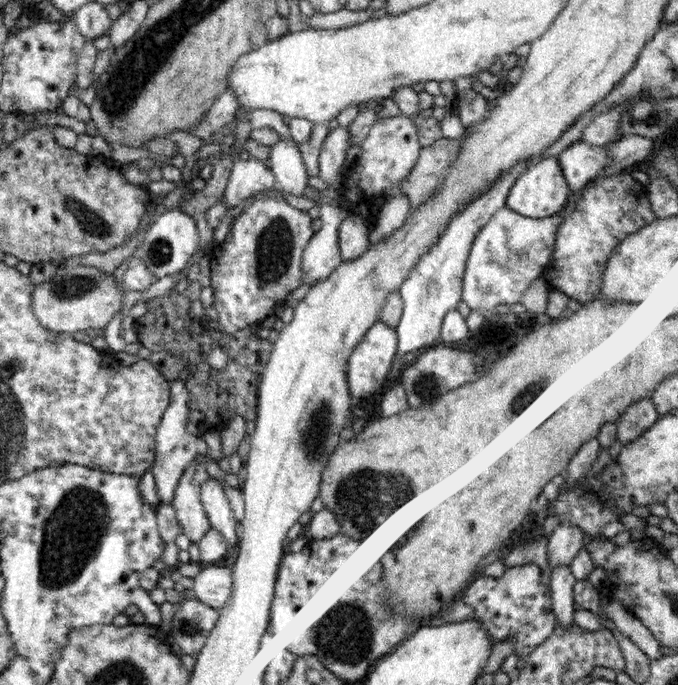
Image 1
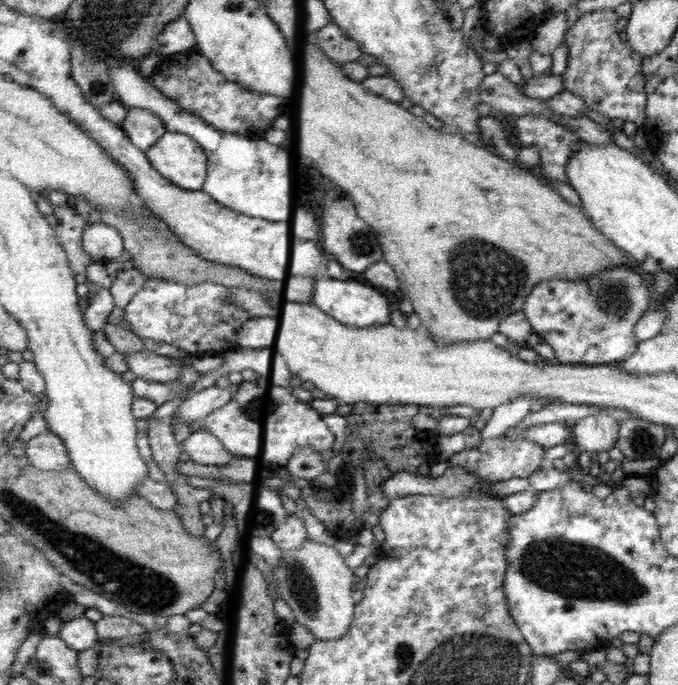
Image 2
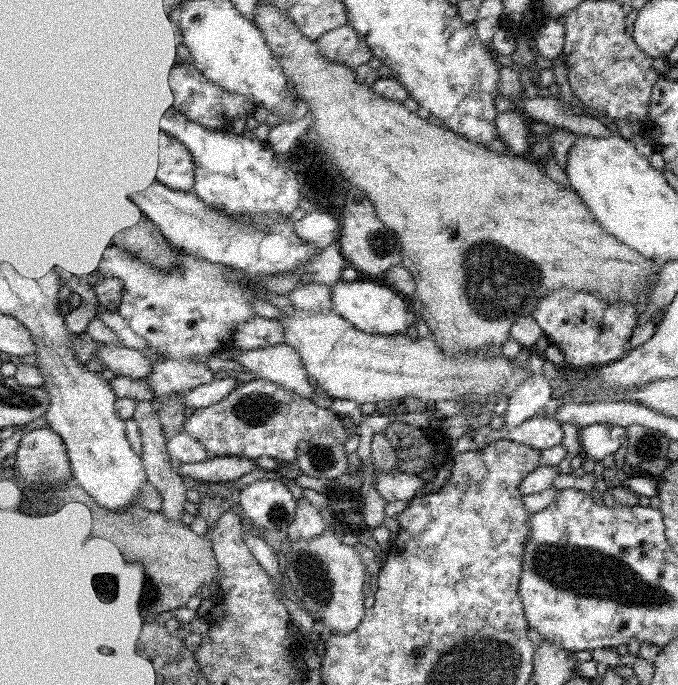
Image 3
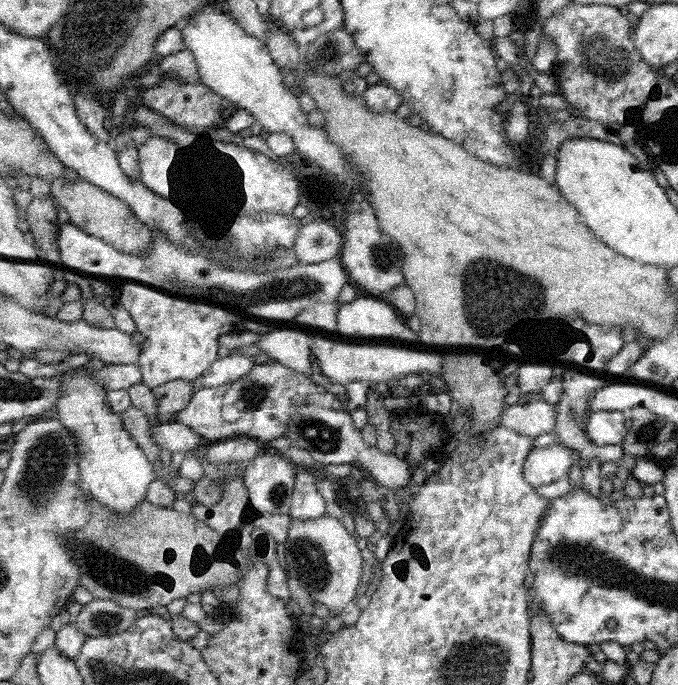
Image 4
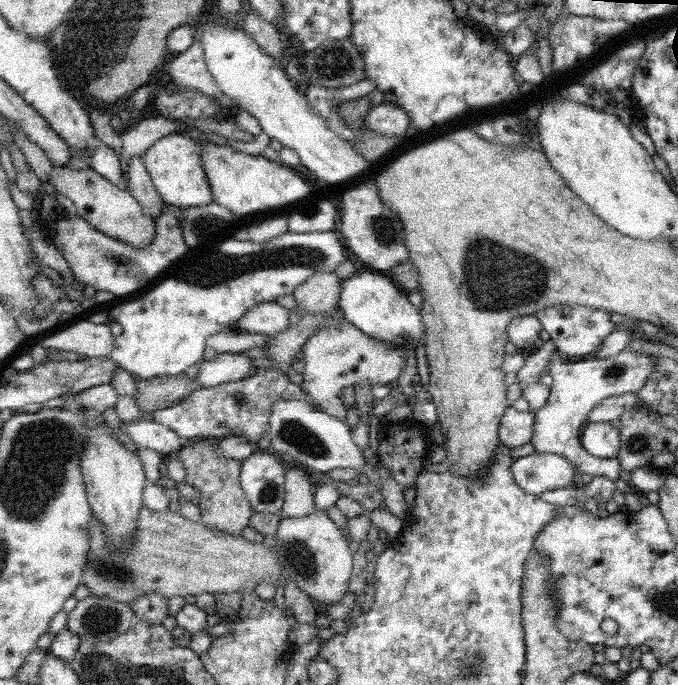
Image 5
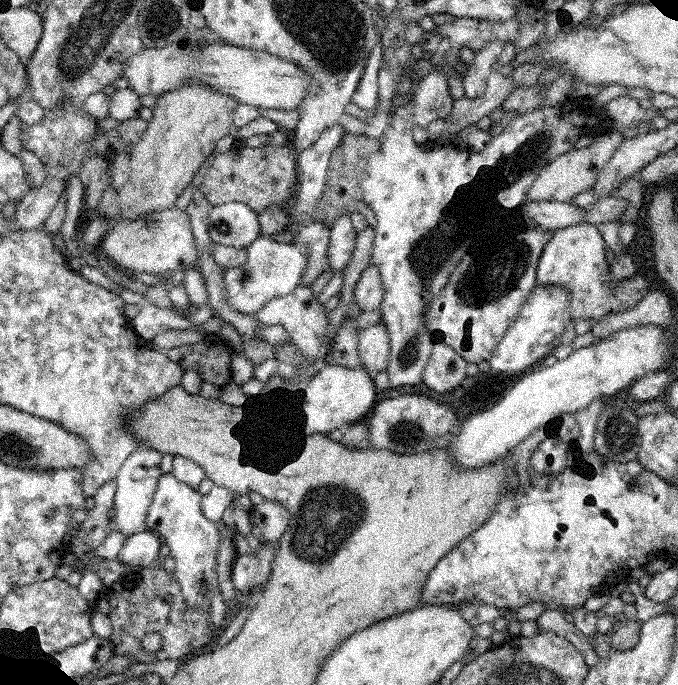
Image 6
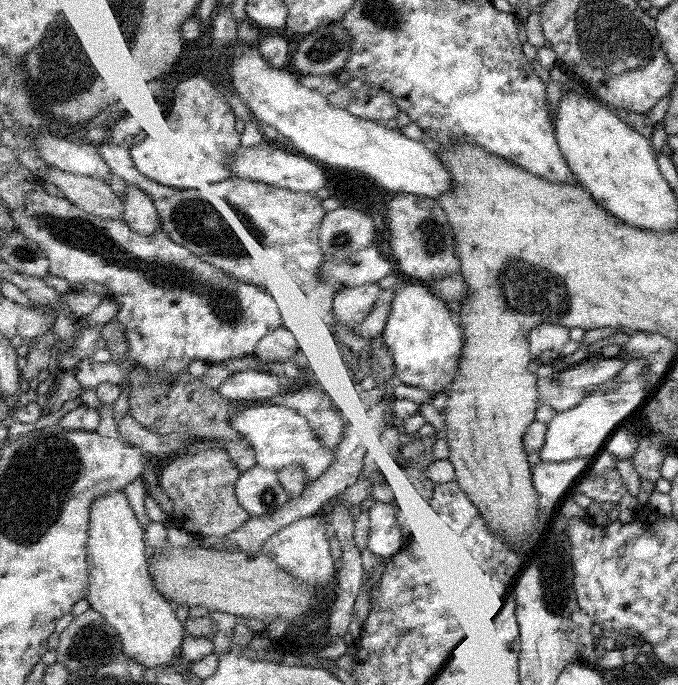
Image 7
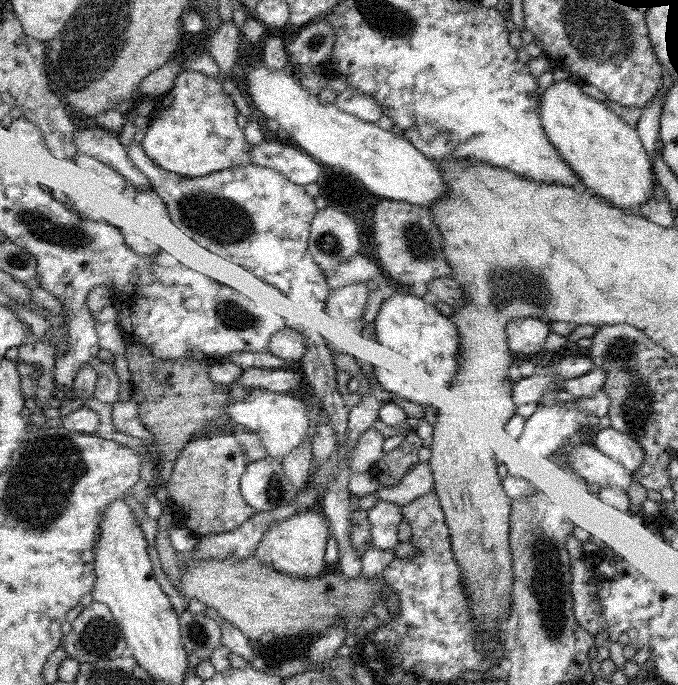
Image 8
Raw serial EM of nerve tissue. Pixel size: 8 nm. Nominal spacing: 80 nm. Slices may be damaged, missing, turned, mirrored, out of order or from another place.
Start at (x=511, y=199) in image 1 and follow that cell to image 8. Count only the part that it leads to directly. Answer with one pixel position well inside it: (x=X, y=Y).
(x=194, y=132)

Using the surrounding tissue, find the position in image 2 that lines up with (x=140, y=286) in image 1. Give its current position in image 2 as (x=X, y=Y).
(x=302, y=540)

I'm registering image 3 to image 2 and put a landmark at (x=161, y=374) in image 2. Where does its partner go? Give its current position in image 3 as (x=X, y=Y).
(x=152, y=373)

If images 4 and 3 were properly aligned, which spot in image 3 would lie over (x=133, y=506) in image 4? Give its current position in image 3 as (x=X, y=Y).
(x=131, y=514)

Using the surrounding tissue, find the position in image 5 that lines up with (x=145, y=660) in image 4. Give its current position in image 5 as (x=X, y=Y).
(x=141, y=659)

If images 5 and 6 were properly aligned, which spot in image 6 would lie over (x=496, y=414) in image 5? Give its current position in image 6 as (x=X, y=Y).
(x=206, y=463)

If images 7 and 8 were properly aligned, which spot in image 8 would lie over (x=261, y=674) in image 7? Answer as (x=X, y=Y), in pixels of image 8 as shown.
(x=253, y=682)

